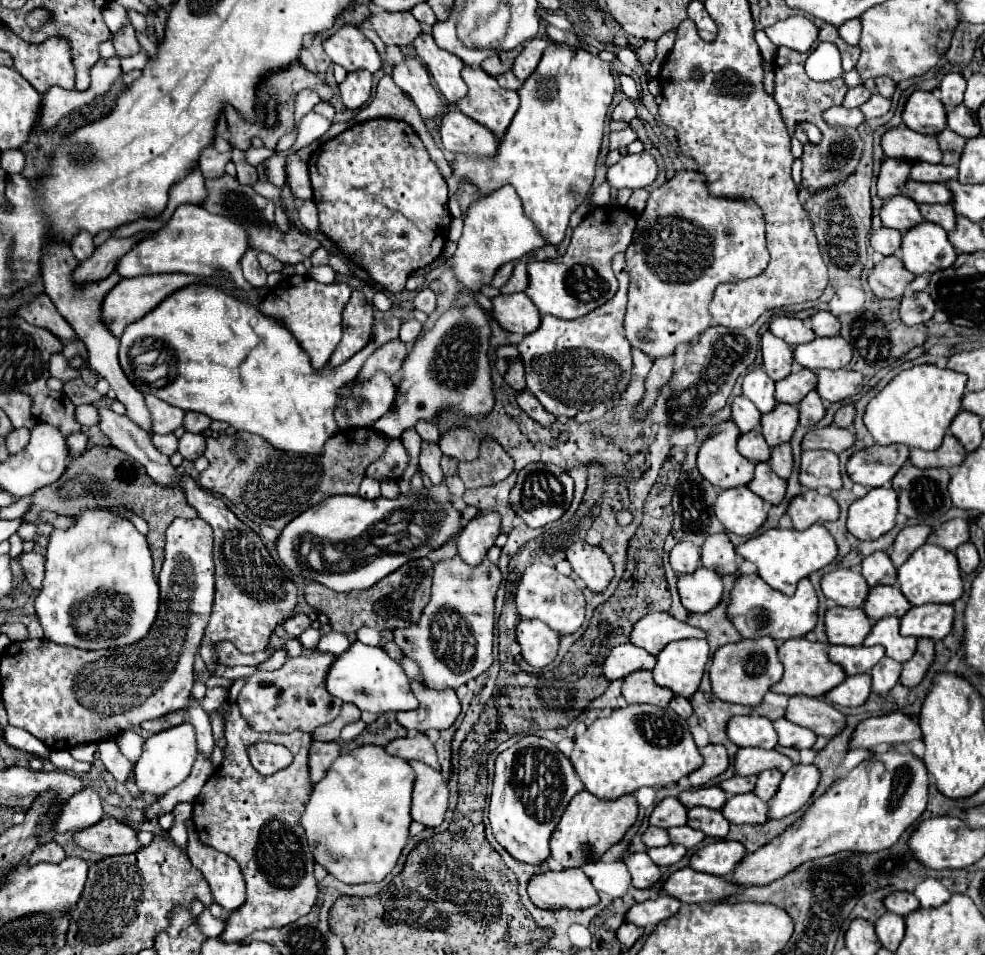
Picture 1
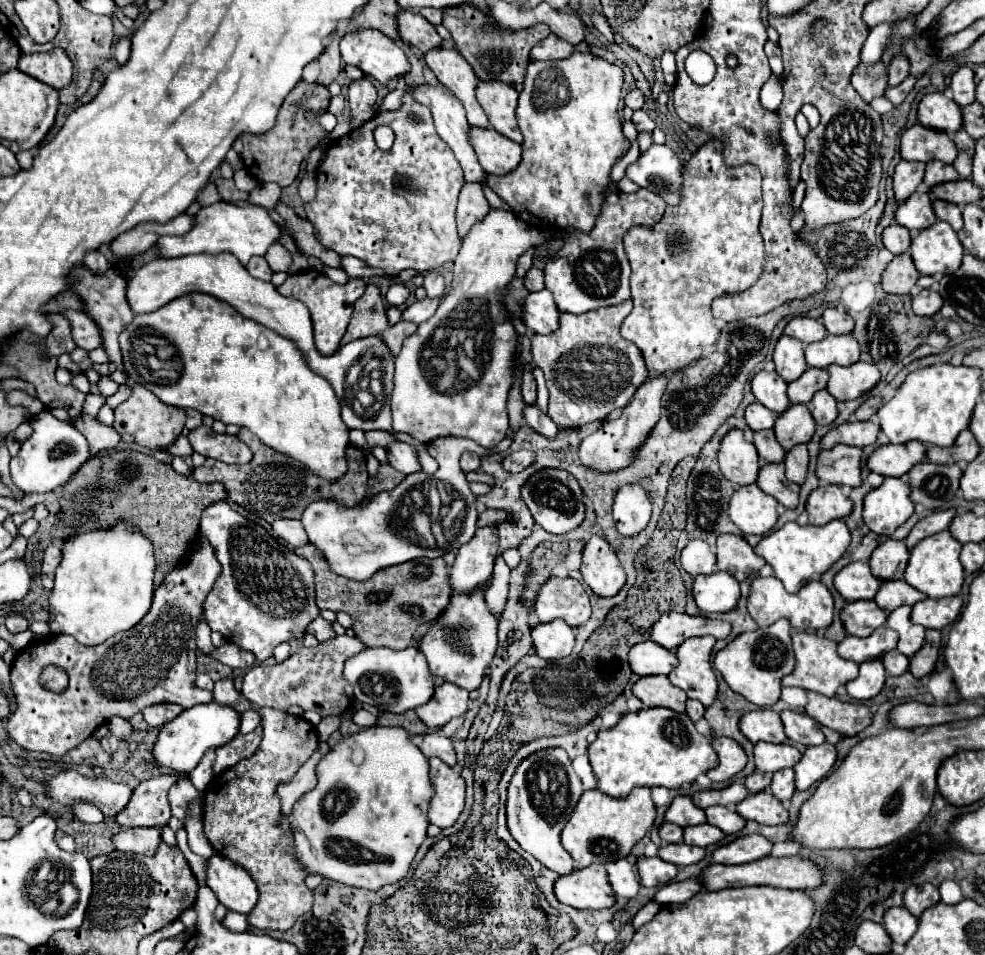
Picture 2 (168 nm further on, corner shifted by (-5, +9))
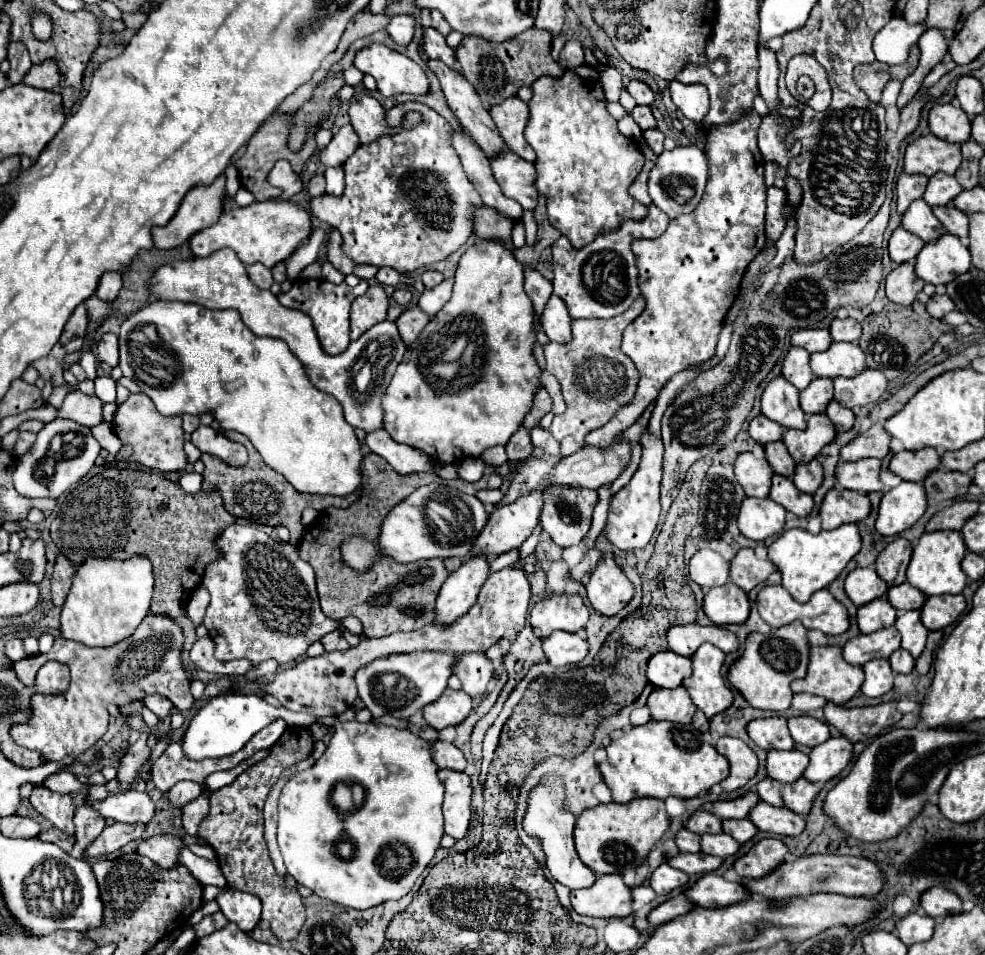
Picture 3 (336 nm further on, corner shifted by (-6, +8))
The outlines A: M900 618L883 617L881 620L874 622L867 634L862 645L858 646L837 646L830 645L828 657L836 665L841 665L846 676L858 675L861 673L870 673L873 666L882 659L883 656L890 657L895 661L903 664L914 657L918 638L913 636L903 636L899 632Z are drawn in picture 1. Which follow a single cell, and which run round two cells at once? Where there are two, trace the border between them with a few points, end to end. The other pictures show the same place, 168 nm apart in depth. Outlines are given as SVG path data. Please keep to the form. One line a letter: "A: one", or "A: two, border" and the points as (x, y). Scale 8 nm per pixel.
A: two, border (861, 645), (880, 644), (884, 648), (885, 655)

